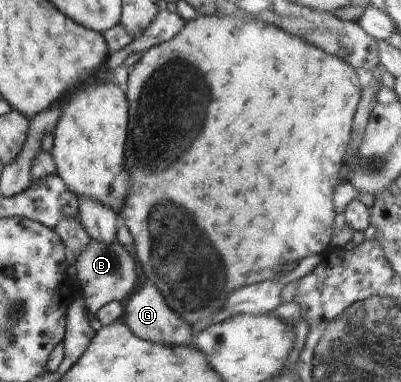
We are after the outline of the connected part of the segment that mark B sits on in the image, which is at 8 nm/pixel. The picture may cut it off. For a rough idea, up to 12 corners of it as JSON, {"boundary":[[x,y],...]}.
{"boundary":[[91,239],[77,254],[80,295],[93,314],[134,292],[133,252]]}

